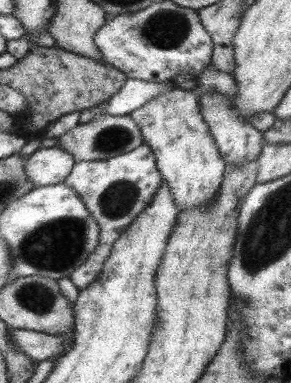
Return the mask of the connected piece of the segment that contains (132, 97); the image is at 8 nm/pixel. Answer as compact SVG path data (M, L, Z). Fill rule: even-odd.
M127 79L120 90L111 96L104 108L92 107L79 111L78 124L85 124L97 113L110 114L111 116L125 116L133 112L137 107L143 106L151 97L161 92L173 90L175 84L172 80L161 83L144 82L136 79Z

